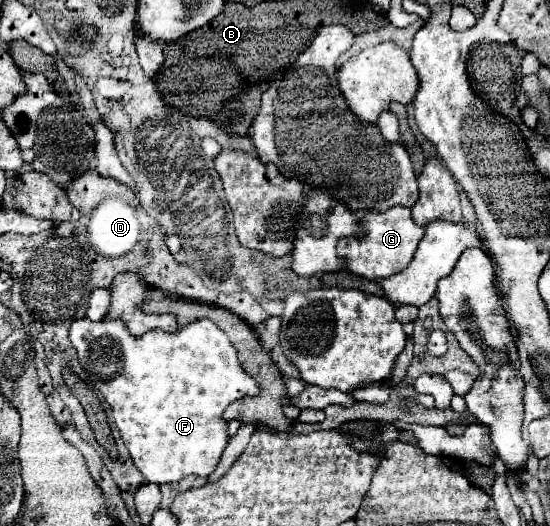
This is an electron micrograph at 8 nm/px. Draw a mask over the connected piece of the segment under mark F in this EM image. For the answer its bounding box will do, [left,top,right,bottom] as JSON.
[68,317,258,483]

